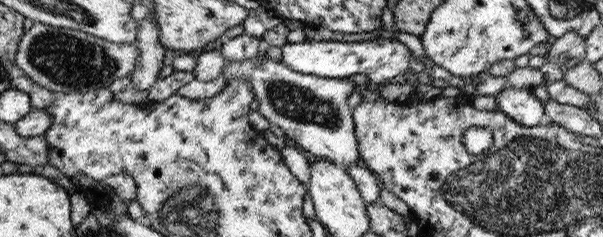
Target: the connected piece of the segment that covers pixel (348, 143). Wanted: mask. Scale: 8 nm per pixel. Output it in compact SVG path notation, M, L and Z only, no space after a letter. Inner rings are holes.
M216 46L197 51L194 55L194 82L209 82L219 78L225 82L243 79L249 83L253 97L259 103L257 113L280 128L287 138L295 141L303 150L341 168L360 164L347 97L363 88L356 87L347 77L318 78L312 74L294 72L279 61L267 59L258 62L257 57L226 63Z

